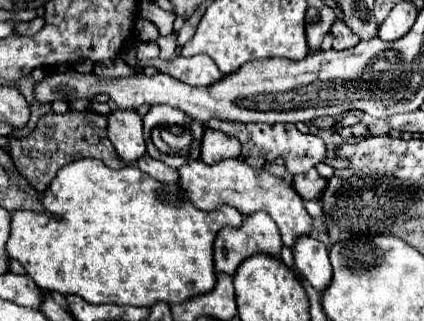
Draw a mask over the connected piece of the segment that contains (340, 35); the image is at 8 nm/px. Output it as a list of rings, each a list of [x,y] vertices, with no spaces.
[[[337,19],[333,23],[331,33],[333,33],[333,47],[335,49],[349,49],[349,47],[355,47],[359,43],[359,37],[341,19]]]

